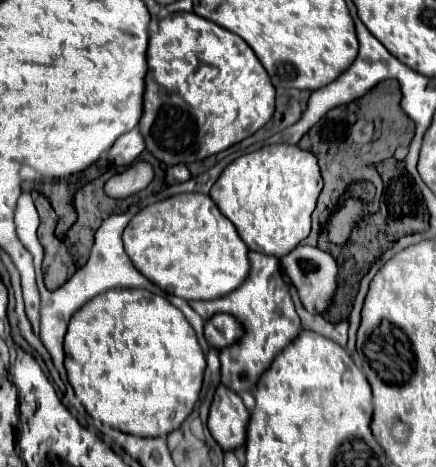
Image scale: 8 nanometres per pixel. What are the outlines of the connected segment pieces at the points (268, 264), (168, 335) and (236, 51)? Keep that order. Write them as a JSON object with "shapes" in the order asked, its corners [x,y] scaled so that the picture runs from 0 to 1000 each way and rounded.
{"shapes":[[[[571,540],[571,557],[576,557],[576,587],[567,595],[567,604],[557,604],[557,612],[548,612],[548,621],[534,621],[521,638],[502,638],[502,642],[484,642],[484,647],[433,647],[438,660],[447,660],[447,668],[461,681],[484,681],[489,672],[516,668],[516,672],[548,681],[548,690],[557,690],[562,724],[553,724],[553,732],[544,732],[539,741],[511,745],[502,758],[507,822],[525,835],[539,835],[539,844],[557,844],[557,839],[580,844],[594,809],[622,784],[626,767],[663,732],[672,732],[690,707],[690,685],[677,668],[658,608],[644,591],[640,557],[626,548],[594,544],[594,540]]],[[[255,621],[186,655],[158,690],[149,758],[154,809],[200,887],[241,912],[323,938],[378,938],[397,921],[415,916],[456,857],[466,797],[475,784],[447,707],[424,685],[420,668],[383,638],[342,621]]],[[[401,26],[365,43],[365,64],[342,81],[337,133],[356,176],[378,188],[374,197],[388,210],[378,227],[333,231],[319,278],[333,296],[337,321],[383,355],[456,347],[521,321],[603,274],[631,240],[631,184],[571,94],[562,94],[562,86],[544,73],[452,34],[447,26]]]]}

